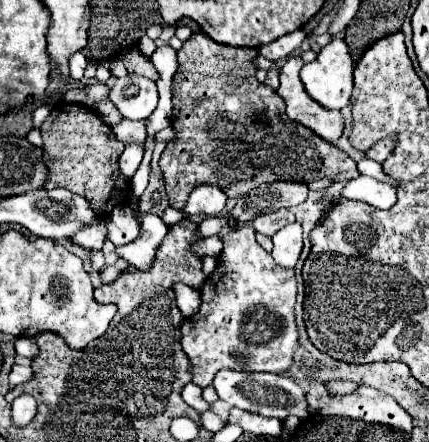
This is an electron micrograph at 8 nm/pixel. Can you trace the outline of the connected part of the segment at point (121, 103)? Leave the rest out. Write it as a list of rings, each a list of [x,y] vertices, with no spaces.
[[[141,76],[117,78],[109,90],[109,100],[115,104],[119,114],[129,120],[145,120],[157,108],[155,82]]]

